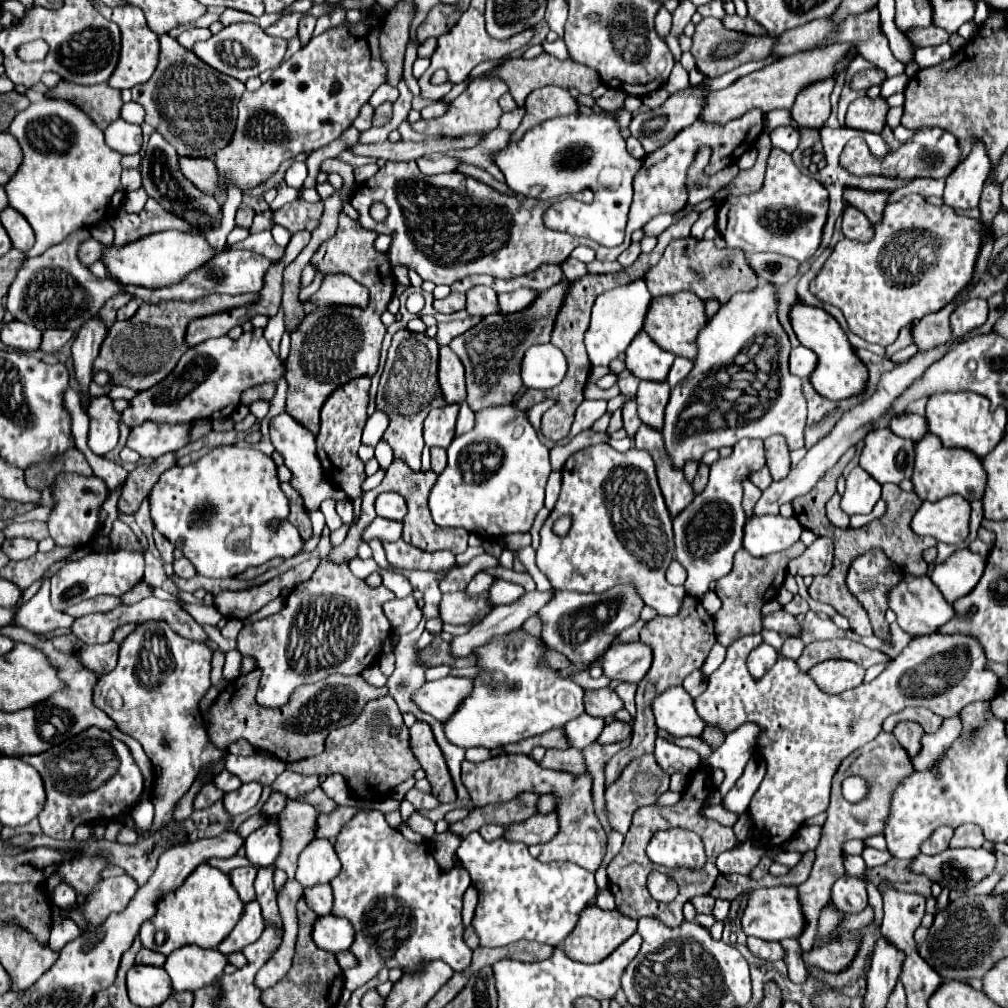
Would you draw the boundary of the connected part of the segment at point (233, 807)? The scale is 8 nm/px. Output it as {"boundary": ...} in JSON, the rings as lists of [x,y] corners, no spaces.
{"boundary":[[[259,782],[243,784],[239,790],[233,790],[233,792],[225,794],[225,798],[223,798],[225,810],[233,816],[249,812],[259,802],[261,792],[263,792],[263,784],[259,784]]]}

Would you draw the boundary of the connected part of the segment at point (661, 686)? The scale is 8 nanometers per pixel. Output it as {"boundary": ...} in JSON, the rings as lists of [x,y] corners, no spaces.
{"boundary":[[[687,596],[683,600],[681,612],[677,616],[673,616],[673,618],[657,616],[651,622],[647,622],[641,630],[641,642],[651,646],[653,664],[651,664],[651,670],[647,672],[647,676],[637,684],[637,694],[635,694],[637,714],[635,714],[635,720],[633,720],[631,746],[627,746],[619,754],[615,754],[615,758],[611,758],[605,766],[607,786],[611,782],[615,782],[615,778],[619,776],[619,770],[623,770],[625,764],[629,764],[633,758],[639,758],[641,754],[653,752],[655,738],[657,738],[657,726],[655,726],[655,718],[653,718],[653,712],[651,712],[651,702],[653,702],[651,698],[659,696],[669,686],[679,686],[685,676],[689,676],[693,670],[699,670],[703,666],[705,658],[709,656],[711,646],[715,644],[713,618],[705,612],[705,608],[701,606],[701,602],[697,598]]]}

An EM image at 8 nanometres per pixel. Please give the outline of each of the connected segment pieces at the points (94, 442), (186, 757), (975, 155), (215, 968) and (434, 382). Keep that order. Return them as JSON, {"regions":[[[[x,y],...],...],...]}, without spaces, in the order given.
{"regions":[[[[109,396],[93,398],[89,404],[89,448],[97,456],[105,456],[119,442],[121,414]]],[[[141,622],[121,642],[115,670],[97,680],[95,706],[115,722],[117,730],[135,738],[155,766],[155,824],[151,834],[171,824],[175,804],[191,788],[203,766],[227,754],[209,740],[197,708],[201,694],[211,688],[211,656],[211,648],[175,634],[167,622]]],[[[975,142],[973,152],[947,178],[943,202],[953,210],[969,210],[979,204],[983,182],[989,174],[989,158],[983,142]]],[[[195,944],[181,946],[179,950],[171,952],[165,962],[165,970],[173,982],[173,990],[199,990],[211,984],[223,968],[227,966],[227,956],[219,950],[205,950]]],[[[401,328],[393,336],[375,398],[377,410],[383,410],[389,416],[389,428],[383,434],[383,440],[391,446],[395,458],[403,460],[415,472],[421,470],[421,450],[425,446],[423,420],[433,408],[441,408],[445,404],[441,398],[437,364],[439,364],[437,340],[429,338],[427,334],[415,334],[409,332],[407,328]]]]}

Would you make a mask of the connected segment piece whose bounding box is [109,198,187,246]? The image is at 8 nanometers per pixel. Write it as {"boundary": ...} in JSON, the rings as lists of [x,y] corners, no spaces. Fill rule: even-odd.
{"boundary":[[[153,198],[147,200],[145,208],[139,214],[129,214],[123,208],[119,208],[115,212],[115,218],[109,218],[109,224],[115,230],[117,246],[123,246],[123,244],[139,240],[143,236],[171,230],[171,228],[187,232],[187,222],[169,212],[163,212],[163,208]]]}

